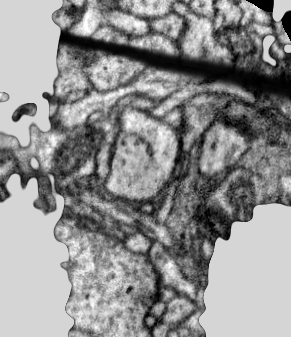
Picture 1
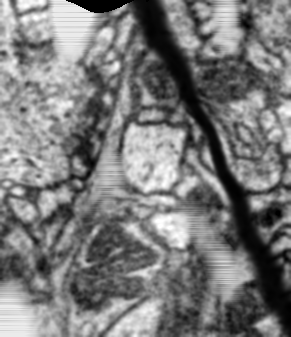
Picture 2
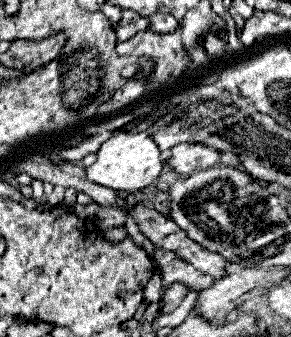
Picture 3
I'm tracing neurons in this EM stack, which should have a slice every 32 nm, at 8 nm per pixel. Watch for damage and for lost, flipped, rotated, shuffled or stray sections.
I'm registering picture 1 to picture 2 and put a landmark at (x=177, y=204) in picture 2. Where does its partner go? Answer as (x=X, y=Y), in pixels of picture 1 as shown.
(x=195, y=136)

